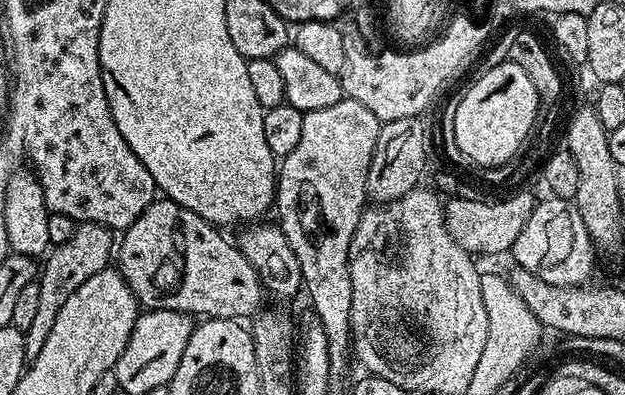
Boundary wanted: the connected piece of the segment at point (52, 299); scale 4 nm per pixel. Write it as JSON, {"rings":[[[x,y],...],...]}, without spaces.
{"rings":[[[78,223],[75,226],[72,237],[68,241],[57,244],[45,256],[44,262],[40,267],[40,278],[37,280],[40,285],[40,302],[37,307],[36,318],[33,319],[32,325],[24,332],[26,336],[26,357],[32,360],[36,353],[40,353],[44,341],[48,338],[48,333],[52,330],[52,325],[56,321],[56,316],[60,314],[60,308],[88,277],[100,273],[111,262],[112,252],[116,247],[116,239],[110,228],[101,227],[99,223]]]}

